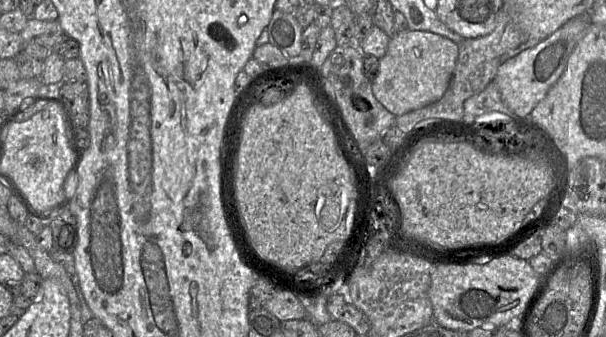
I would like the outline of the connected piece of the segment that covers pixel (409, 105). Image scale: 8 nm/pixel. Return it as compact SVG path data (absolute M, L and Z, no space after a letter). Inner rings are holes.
M401 31L391 36L386 54L379 59L372 92L384 108L400 116L438 101L446 92L456 66L458 44L429 31Z

